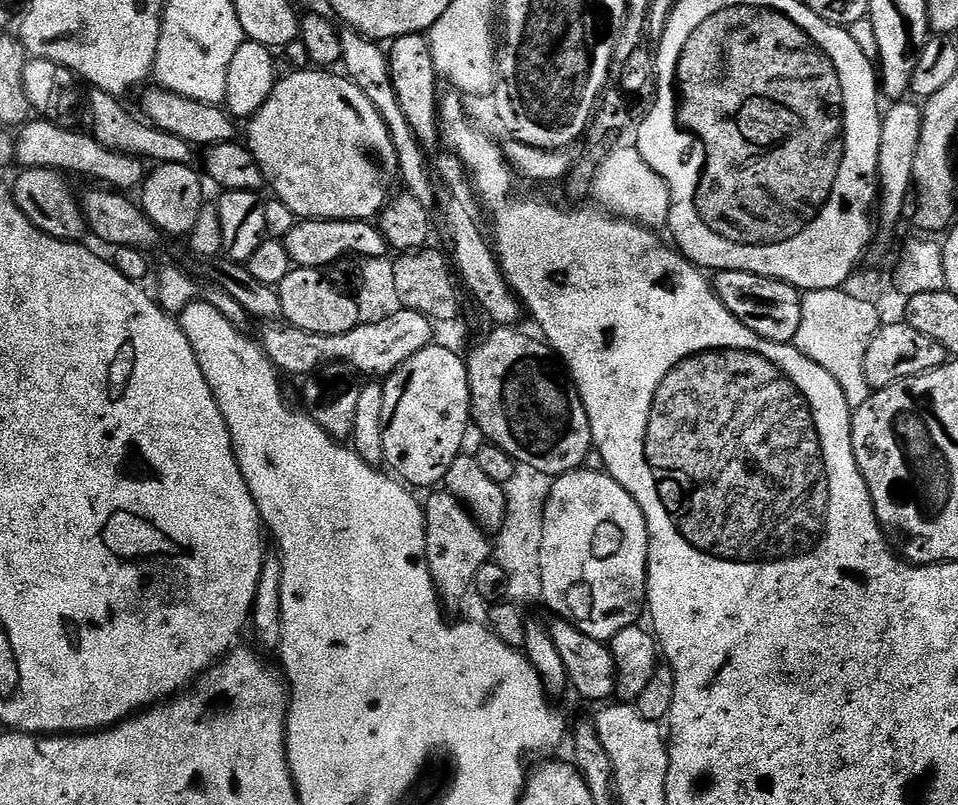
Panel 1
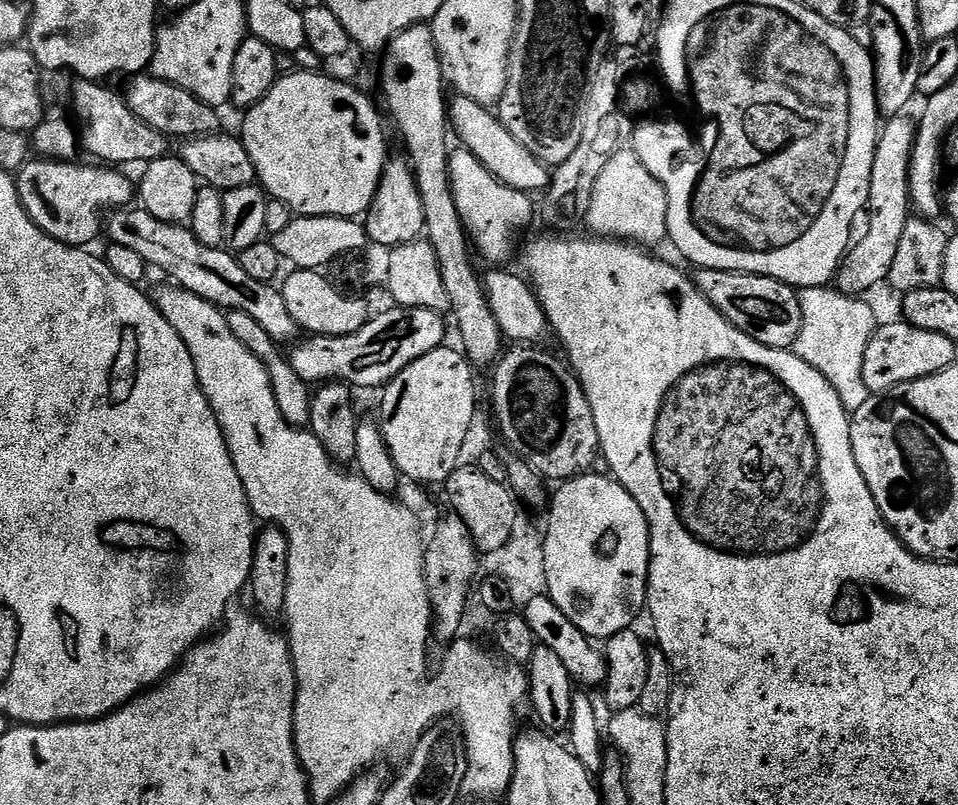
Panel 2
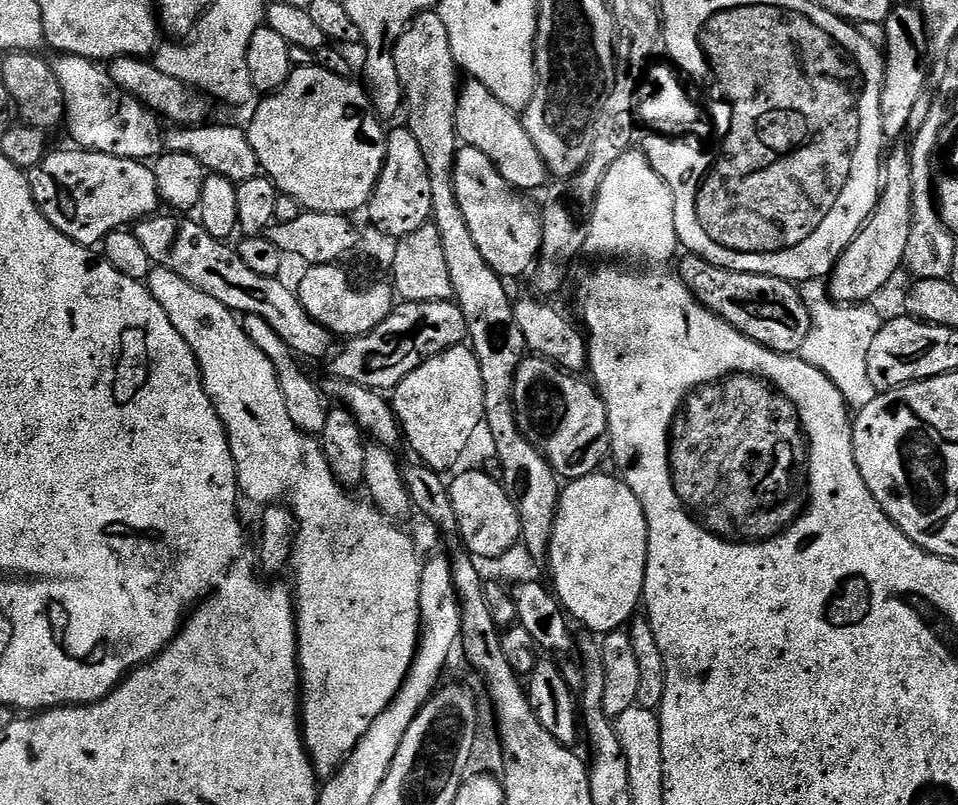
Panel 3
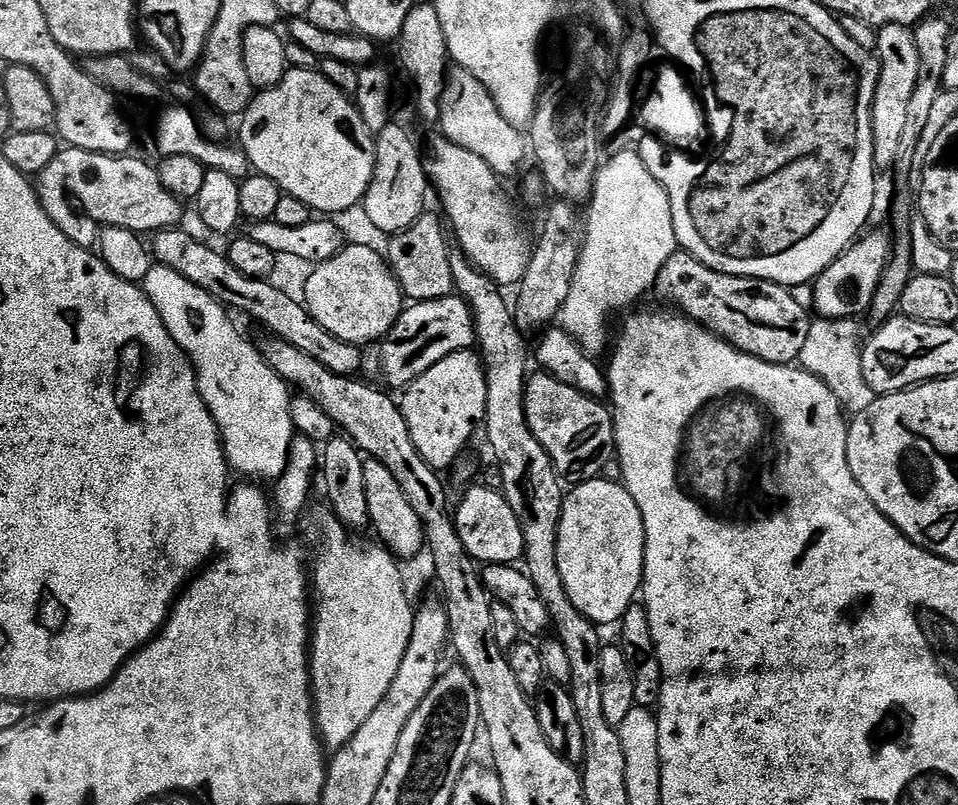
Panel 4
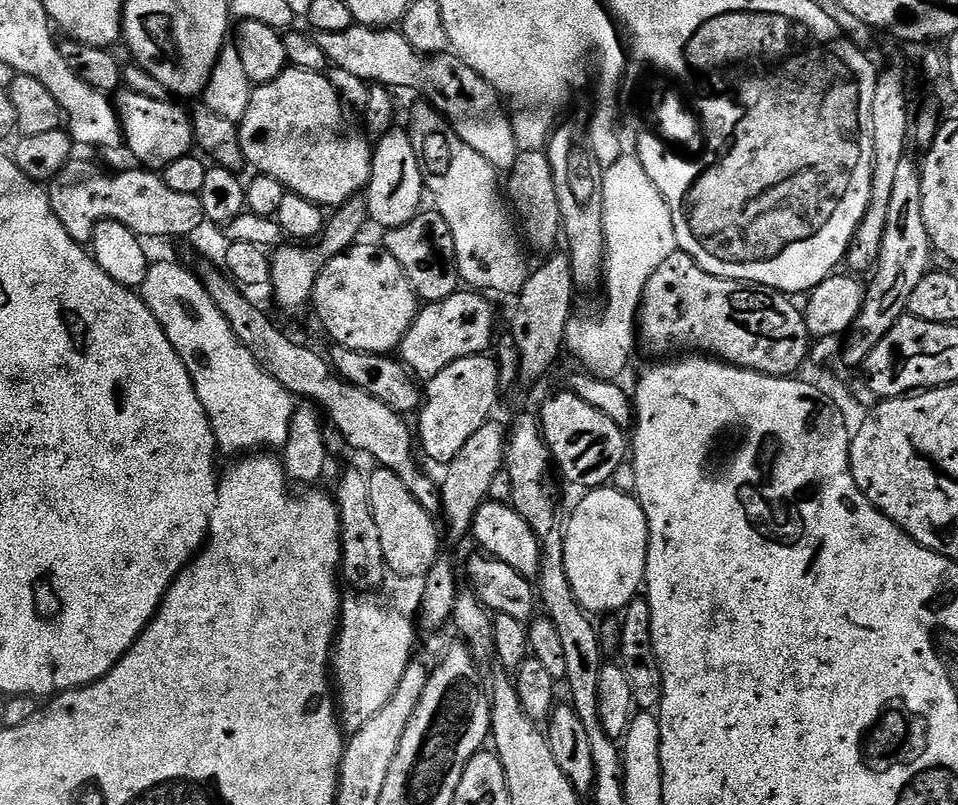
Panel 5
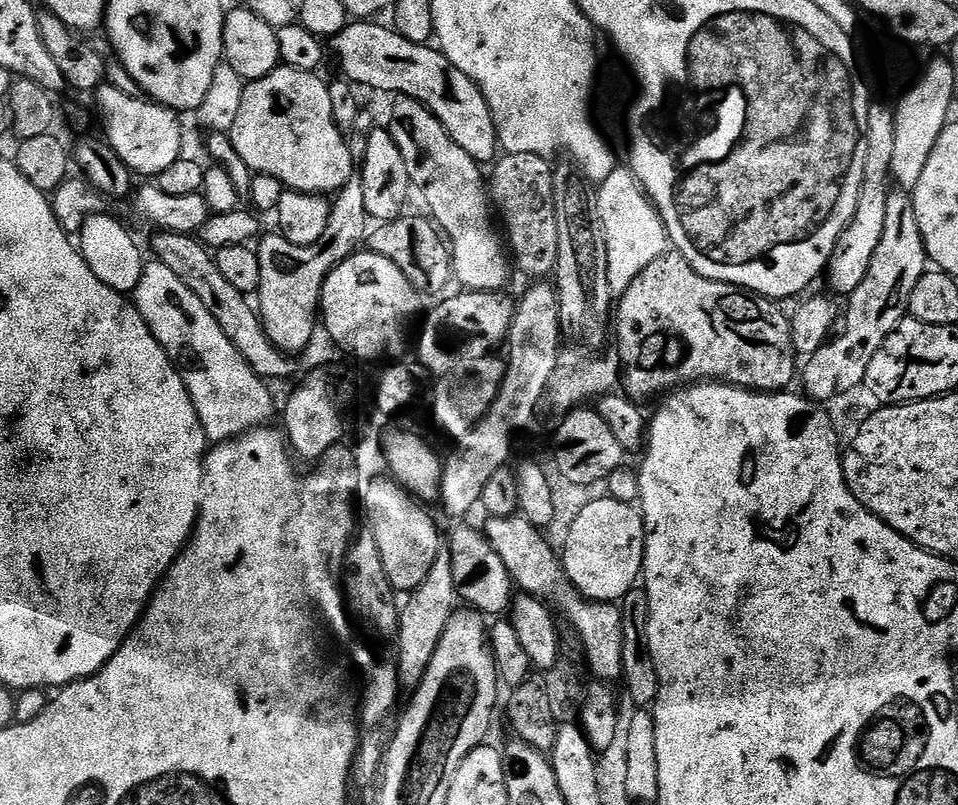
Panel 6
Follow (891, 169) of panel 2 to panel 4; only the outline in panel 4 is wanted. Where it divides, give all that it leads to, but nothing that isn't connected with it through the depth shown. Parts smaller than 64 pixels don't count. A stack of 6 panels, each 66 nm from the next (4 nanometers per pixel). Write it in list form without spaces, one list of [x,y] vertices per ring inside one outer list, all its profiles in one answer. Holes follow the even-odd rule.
[[[887,230],[869,231],[857,239],[830,267],[816,277],[814,287],[813,311],[821,319],[846,320],[867,313],[871,307],[878,282],[881,281],[884,269],[891,260],[894,240]]]

